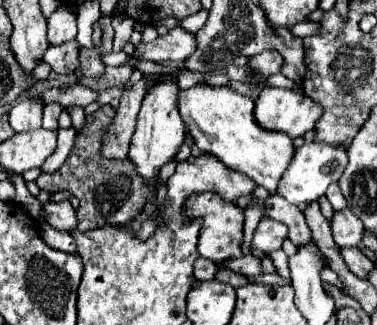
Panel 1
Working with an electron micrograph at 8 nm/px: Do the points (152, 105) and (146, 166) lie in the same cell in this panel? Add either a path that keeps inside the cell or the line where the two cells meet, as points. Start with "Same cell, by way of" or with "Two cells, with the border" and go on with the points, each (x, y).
Same cell, by way of (160, 114), (150, 162)

